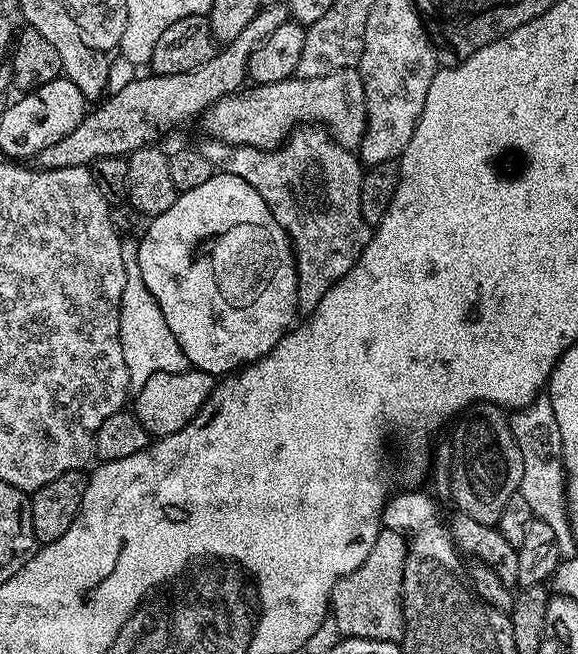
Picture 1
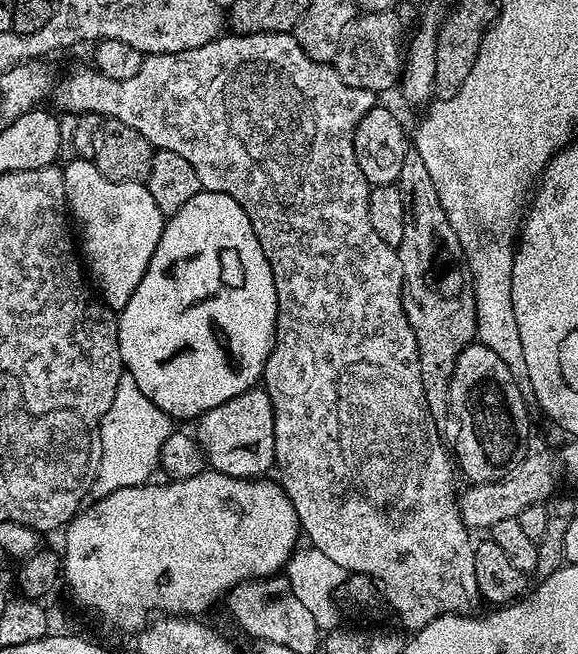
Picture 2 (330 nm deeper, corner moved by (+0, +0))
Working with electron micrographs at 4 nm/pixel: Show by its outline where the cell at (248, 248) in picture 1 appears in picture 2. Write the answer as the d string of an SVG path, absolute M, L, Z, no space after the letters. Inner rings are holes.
M201 190L194 194L194 198L190 198L190 202L186 202L186 206L182 206L182 210L167 217L162 238L158 242L158 250L154 250L154 258L150 258L150 266L146 274L142 274L142 282L138 282L138 290L134 290L130 302L126 302L126 306L119 309L116 325L120 357L127 375L132 376L134 382L138 382L138 390L142 390L142 394L146 394L146 398L150 398L154 406L158 406L167 416L177 421L199 418L206 410L214 410L214 406L222 406L222 402L257 387L264 374L264 363L272 353L272 341L276 339L276 291L270 262L266 262L262 246L258 246L258 234L254 234L254 226L250 226L246 210L242 210L242 206L238 206L238 202L234 202L234 198L226 194Z

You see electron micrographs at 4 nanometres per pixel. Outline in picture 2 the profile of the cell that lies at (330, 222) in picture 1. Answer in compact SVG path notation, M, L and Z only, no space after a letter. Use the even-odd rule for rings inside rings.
M259 32L258 34L250 34L248 36L222 34L217 40L210 41L206 46L198 46L194 50L182 50L174 54L159 52L157 56L145 55L142 66L134 78L122 78L121 80L106 78L106 74L96 71L95 67L88 66L88 68L80 68L77 72L70 73L61 84L59 81L58 92L59 88L60 104L66 111L72 112L71 114L93 112L110 120L126 122L126 126L138 130L138 134L145 136L152 144L153 149L162 152L173 152L174 154L179 154L181 158L186 158L186 162L190 162L190 166L194 166L194 174L198 174L198 182L203 191L226 194L230 198L234 198L234 202L238 202L238 206L242 206L242 210L246 210L246 218L250 218L250 226L254 226L254 234L258 234L258 246L262 246L262 254L266 254L266 262L270 262L270 270L274 274L274 290L276 291L276 339L272 341L272 353L268 355L268 361L264 363L264 374L262 377L262 387L268 393L272 409L274 410L275 467L278 469L278 472L280 468L278 483L283 486L284 493L290 498L290 502L300 518L300 526L306 540L308 536L307 543L311 547L322 550L322 554L326 554L333 562L338 562L338 566L342 566L348 573L357 572L363 576L369 576L371 580L376 581L381 590L384 591L387 607L391 611L392 608L396 611L396 616L405 624L405 626L403 625L405 629L422 629L430 622L437 620L440 616L475 613L479 609L476 607L481 607L482 604L478 588L478 574L474 574L476 544L474 540L468 537L471 536L470 530L464 524L464 519L460 516L457 493L455 491L452 493L452 468L454 472L454 460L450 455L449 449L448 452L444 449L443 442L445 441L442 439L442 435L438 429L435 428L435 422L431 418L430 410L426 404L426 397L423 394L422 379L419 374L418 346L415 345L414 333L410 330L410 323L407 322L406 312L402 304L402 265L398 262L398 254L395 248L391 248L386 242L382 242L382 238L378 238L378 234L374 234L374 226L370 226L370 210L368 209L370 185L362 174L362 170L358 170L358 162L354 158L354 130L358 126L358 122L362 122L362 118L366 118L368 111L377 107L377 93L370 90L358 90L358 86L346 86L346 82L342 82L342 78L338 78L336 69L332 64L314 62L314 58L310 58L305 54L302 46L298 46L296 37L292 32Z

